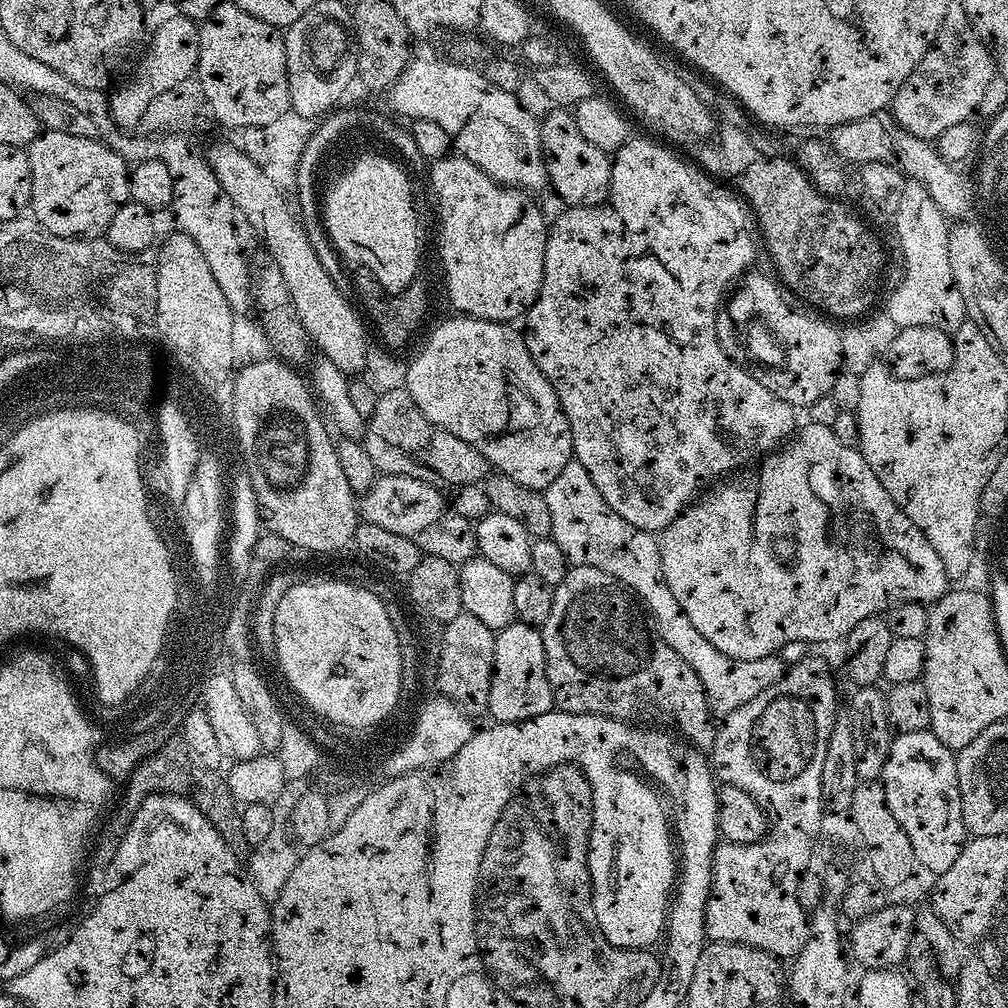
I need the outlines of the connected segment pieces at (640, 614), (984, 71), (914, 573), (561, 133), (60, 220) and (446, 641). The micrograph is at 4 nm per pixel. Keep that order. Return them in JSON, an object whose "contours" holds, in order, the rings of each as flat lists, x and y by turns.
{"contours":[[[577,564,569,567,566,578,562,578,562,582,553,587,552,593,554,594,554,606,550,606,550,618,546,618,542,631,544,645,546,646,546,674,550,678,550,690,555,707,559,711,609,716,615,720,639,722,644,726,670,726,673,733,679,734,695,748,710,750,714,746,718,724,712,715,712,711,708,708,706,694,702,690,702,682,698,682,698,674,694,674,694,670,690,670,690,666,686,666,686,662,682,662,682,658,678,658,678,654,674,654,674,650,670,646,666,646,666,642,662,642,662,638,652,627,650,617,635,592,631,592,629,588,624,587,613,576,598,570,594,566]],[[954,2,942,17,942,26,938,26,938,34,930,50,922,54,922,62,914,66,910,78,906,78,902,86,898,86,898,94,894,94,890,105,892,117,898,122,898,126,902,126,902,130,914,134,914,138,935,142,950,126,957,126,958,123,973,119,972,114,976,107,987,98,988,91,992,88,992,79,997,79,997,76,996,60,992,56,992,51,972,28,963,3]],[[811,422,805,425,804,429,801,427,783,446,767,453,753,467,757,467,753,472,740,470,713,483,699,499,680,512,678,518,674,518,674,522,670,522,670,526,666,526,658,536,662,574,666,578,666,586,670,586,670,594,674,594,680,610,702,633,702,638,706,638,706,642,711,642,713,646,718,646,722,654,730,654,730,658,743,660,766,658,777,655,781,651,779,648,784,648,787,644,800,644,803,640,808,644,828,644,831,640,843,641,850,634,850,630,854,630,854,626,862,622,862,618,887,613,889,608,895,608,898,604,931,605,942,599,950,588,950,577,946,574,946,566,942,566,938,550,930,546,926,534,922,534,922,530,918,530,918,526,910,522,910,518,906,518,898,502,890,498,886,486,878,482,878,474,870,470,859,447,851,448,845,446,843,442,838,442,838,438,834,438,832,428]],[[553,110,539,121,539,126,540,145,544,147,550,188,553,188,568,206,589,208,604,203,608,198,612,177,609,153,598,150,598,146,590,146,590,142,582,138,582,130,578,130,578,122,571,111]],[[41,131,33,144,26,149,30,158,30,174,32,175,31,215,50,234,74,236,77,238,96,238,107,233,110,218,118,214,118,210,130,197,128,194,129,165,115,148,99,139,74,138,74,134]],[[466,611,460,612,458,618,447,621,443,628,444,637,440,640,440,665,436,668,439,695,447,700,453,700,460,709,469,714,487,713,496,632,487,628,478,618,474,618,474,614]]]}

